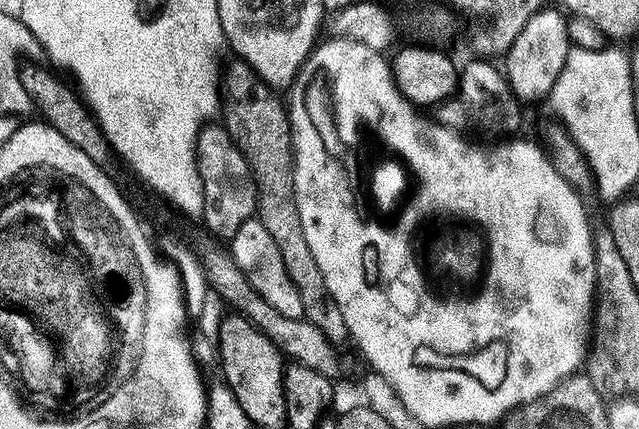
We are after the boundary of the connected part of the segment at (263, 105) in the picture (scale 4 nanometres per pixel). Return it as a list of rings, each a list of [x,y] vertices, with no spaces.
[[[233,59],[233,64],[227,65],[222,76],[222,128],[232,143],[235,144],[237,153],[242,157],[250,179],[256,185],[256,210],[255,215],[266,226],[270,238],[278,245],[278,252],[282,254],[282,262],[286,262],[286,270],[298,286],[298,294],[302,298],[303,319],[309,320],[330,342],[337,346],[344,346],[349,343],[350,337],[346,318],[342,318],[342,310],[338,310],[338,302],[326,290],[326,278],[322,278],[322,270],[318,270],[318,262],[314,262],[314,254],[310,254],[310,246],[306,246],[306,234],[302,234],[302,218],[298,214],[296,195],[292,185],[292,162],[294,153],[292,151],[292,127],[288,121],[288,109],[283,99],[279,100],[277,93],[264,81],[259,74],[250,67],[244,60]]]

